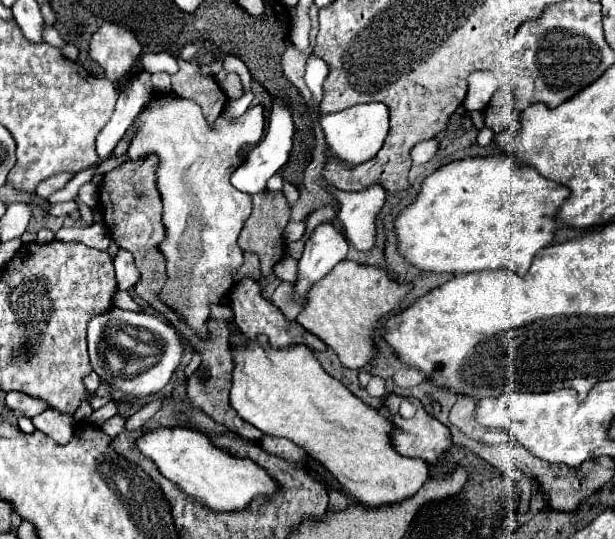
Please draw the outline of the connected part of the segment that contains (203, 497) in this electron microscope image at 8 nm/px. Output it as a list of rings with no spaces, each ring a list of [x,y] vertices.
[[[155,427],[135,439],[135,447],[147,459],[151,459],[163,477],[167,477],[189,501],[203,503],[211,511],[243,511],[257,497],[269,499],[279,493],[279,483],[267,475],[263,467],[247,457],[237,457],[223,447],[217,447],[213,439],[187,427]]]

